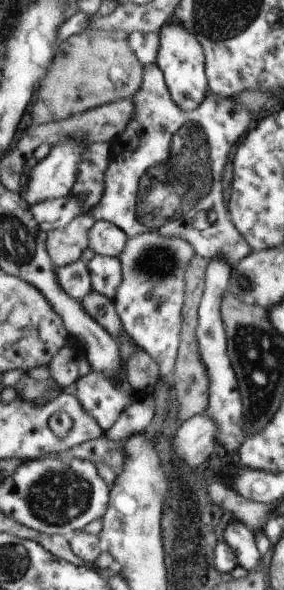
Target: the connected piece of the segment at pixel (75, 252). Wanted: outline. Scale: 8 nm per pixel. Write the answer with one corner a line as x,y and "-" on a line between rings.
84,213
65,229
59,228
49,232
48,247
59,268
81,260
90,247
90,233
97,223
99,219

